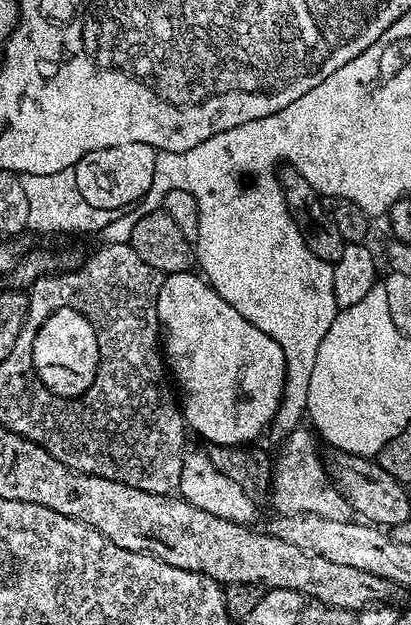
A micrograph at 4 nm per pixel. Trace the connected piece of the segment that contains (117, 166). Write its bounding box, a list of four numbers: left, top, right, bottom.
[73,143,155,212]

